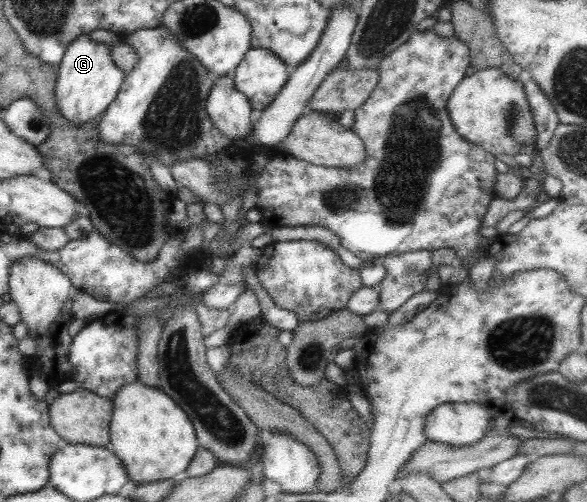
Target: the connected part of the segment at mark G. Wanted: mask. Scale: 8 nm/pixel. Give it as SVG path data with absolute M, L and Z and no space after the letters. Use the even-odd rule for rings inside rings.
M87 33L77 36L65 48L63 57L56 67L54 102L57 111L65 121L85 123L101 116L113 101L123 83L124 72L110 60L108 45L93 42Z

